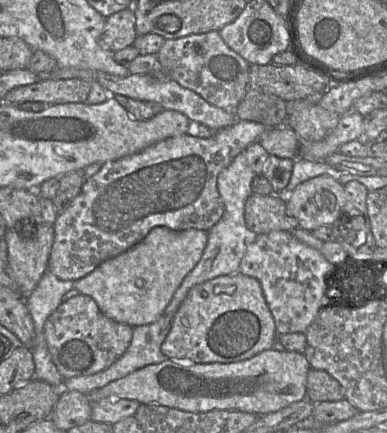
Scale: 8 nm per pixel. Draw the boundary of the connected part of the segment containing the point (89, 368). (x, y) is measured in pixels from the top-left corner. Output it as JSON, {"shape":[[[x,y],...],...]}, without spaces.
{"shape":[[[82,293],[63,301],[46,319],[44,334],[51,358],[63,379],[87,376],[110,367],[128,348],[133,334],[133,327],[119,323],[107,317],[95,300]]]}

